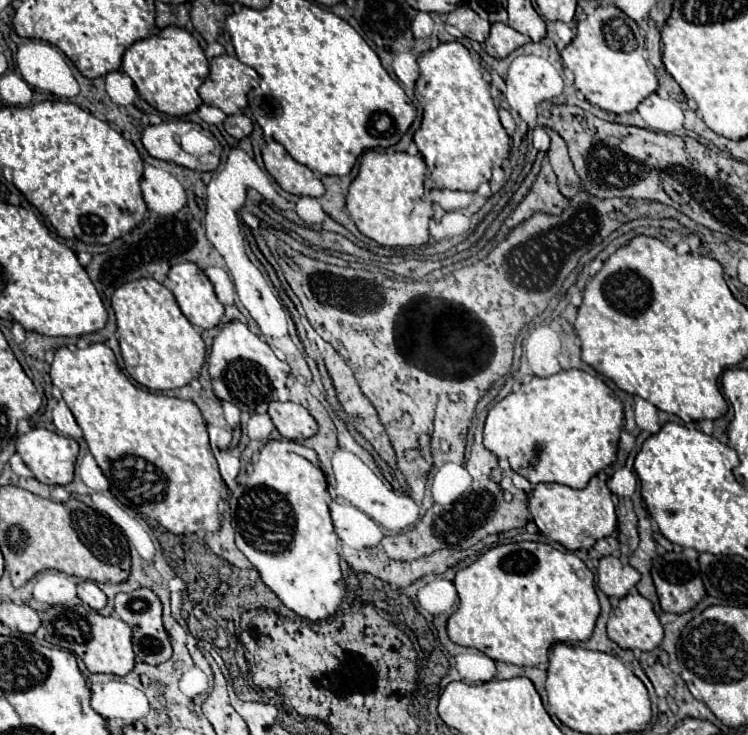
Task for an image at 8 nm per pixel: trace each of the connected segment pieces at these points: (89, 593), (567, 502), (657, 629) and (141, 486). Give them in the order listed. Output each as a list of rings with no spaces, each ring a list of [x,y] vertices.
[[[82,581],[78,585],[78,597],[96,611],[106,607],[106,595],[102,593],[102,589],[94,581]]]
[[[592,477],[584,489],[572,489],[560,483],[540,483],[532,491],[528,509],[540,533],[550,541],[564,545],[568,551],[590,549],[598,539],[608,537],[616,529],[612,493],[598,477]]]
[[[628,593],[610,615],[608,637],[622,649],[652,651],[662,643],[664,627],[646,597]]]
[[[94,343],[86,349],[74,351],[60,347],[54,353],[54,361],[50,365],[50,379],[62,391],[62,399],[84,431],[84,439],[92,457],[110,483],[110,493],[122,505],[136,513],[148,515],[174,535],[188,535],[196,531],[208,533],[220,529],[218,501],[222,477],[208,443],[206,421],[196,403],[178,397],[156,395],[132,385],[118,367],[116,355],[104,343]]]

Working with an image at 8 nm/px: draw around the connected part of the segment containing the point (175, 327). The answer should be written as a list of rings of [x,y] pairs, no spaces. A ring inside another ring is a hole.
[[[154,279],[124,283],[114,291],[111,307],[118,321],[122,359],[132,379],[148,389],[164,391],[184,387],[198,377],[206,359],[206,345],[162,283]]]

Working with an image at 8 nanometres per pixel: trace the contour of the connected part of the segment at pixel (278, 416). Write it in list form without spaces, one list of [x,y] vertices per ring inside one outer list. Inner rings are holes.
[[[272,401],[268,405],[268,415],[272,417],[278,433],[286,439],[304,441],[318,433],[318,425],[316,425],[314,417],[298,403]]]

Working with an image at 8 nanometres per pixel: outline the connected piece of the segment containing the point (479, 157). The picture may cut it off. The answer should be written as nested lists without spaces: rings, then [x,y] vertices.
[[[458,41],[440,43],[436,49],[422,53],[418,57],[418,66],[420,76],[416,83],[415,97],[424,111],[422,124],[413,140],[430,169],[434,187],[452,191],[476,191],[480,183],[490,181],[492,169],[502,165],[510,149],[510,137],[498,119],[498,107],[492,101],[490,85],[482,77],[482,67]]]

